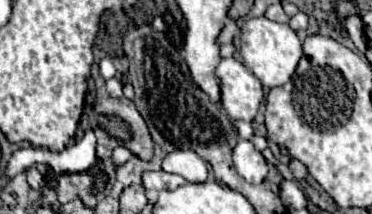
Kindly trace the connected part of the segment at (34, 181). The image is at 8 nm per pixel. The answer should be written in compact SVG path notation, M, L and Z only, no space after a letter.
M32 167L32 169L28 169L28 185L34 189L34 191L42 191L44 187L46 187L46 181L44 181L44 177L36 171L36 167Z

